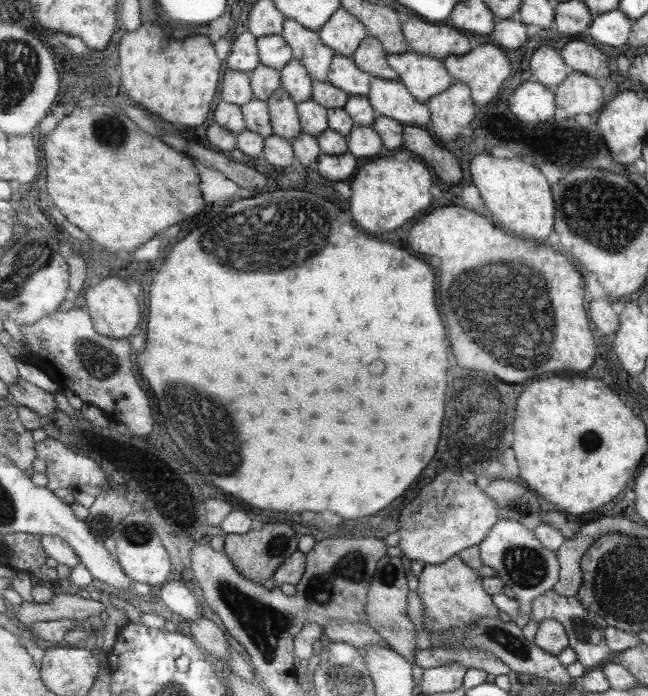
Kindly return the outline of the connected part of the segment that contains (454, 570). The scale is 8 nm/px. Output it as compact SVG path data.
M458 555L439 565L424 564L417 592L424 604L424 629L432 632L444 632L450 628L466 632L468 627L482 618L499 618L494 598L483 587L482 576Z

